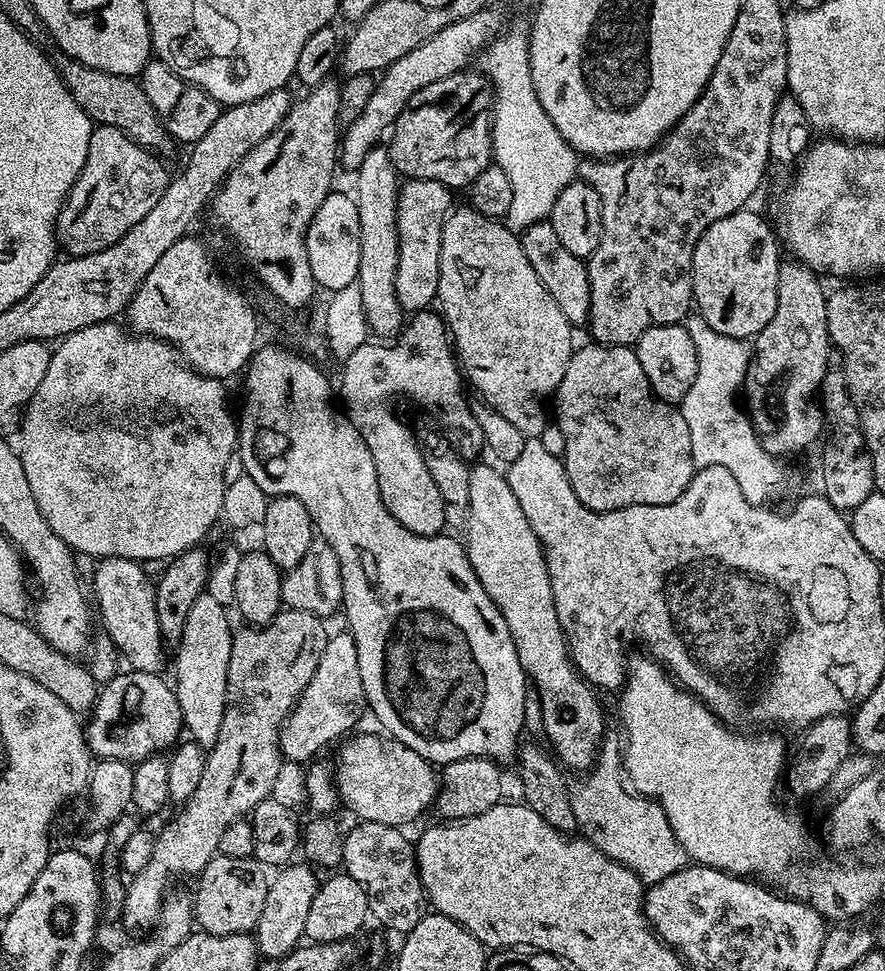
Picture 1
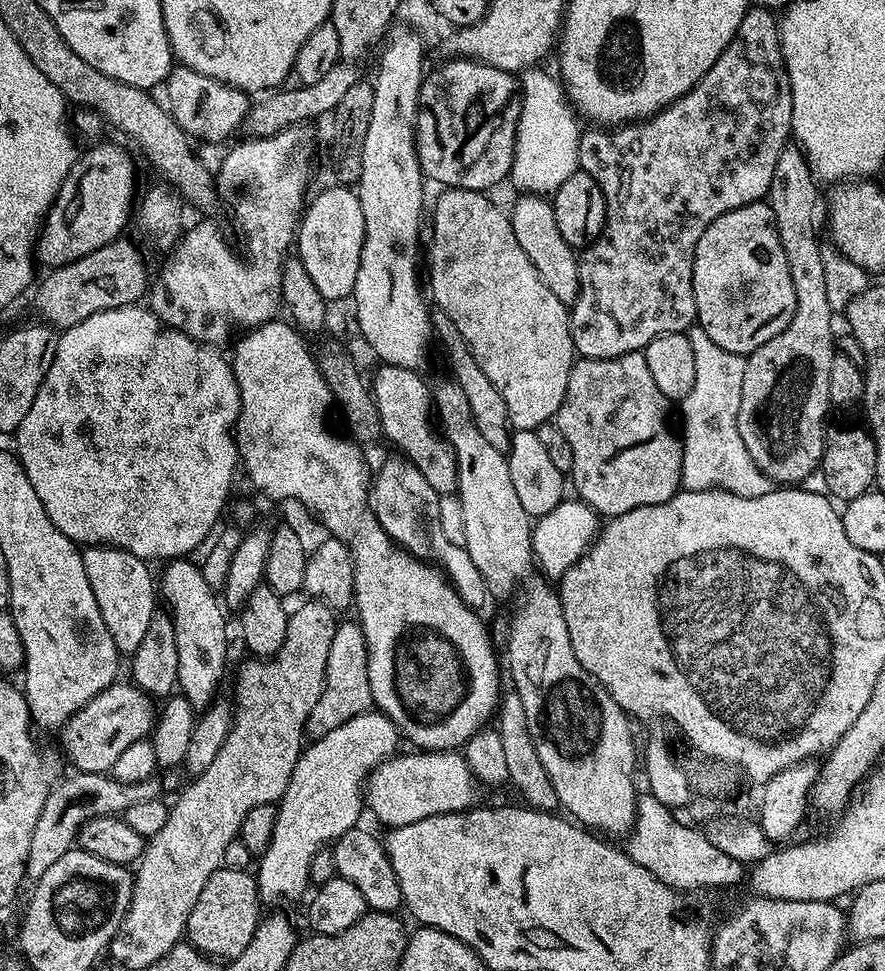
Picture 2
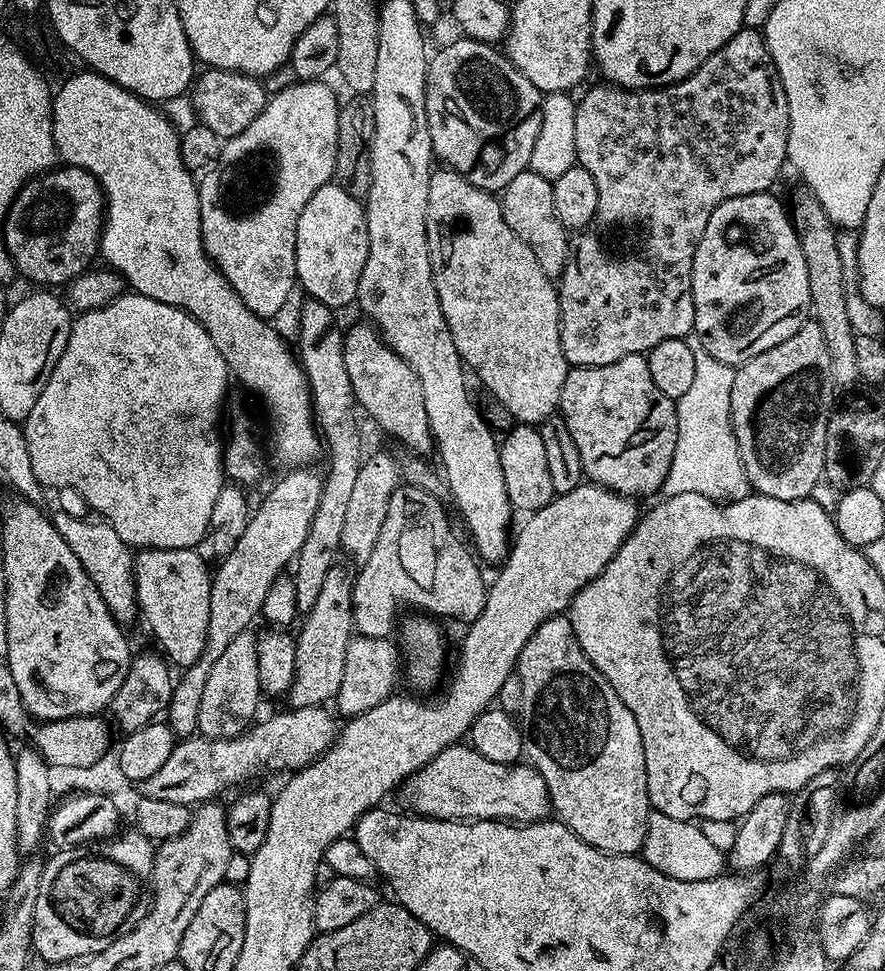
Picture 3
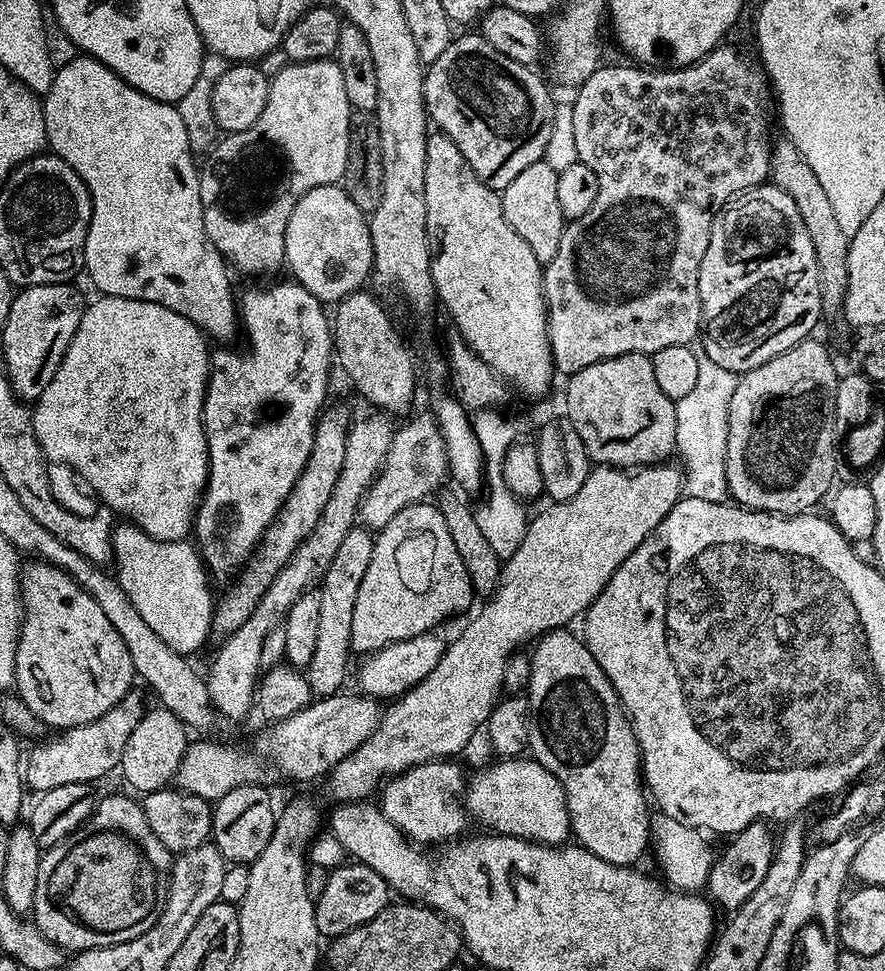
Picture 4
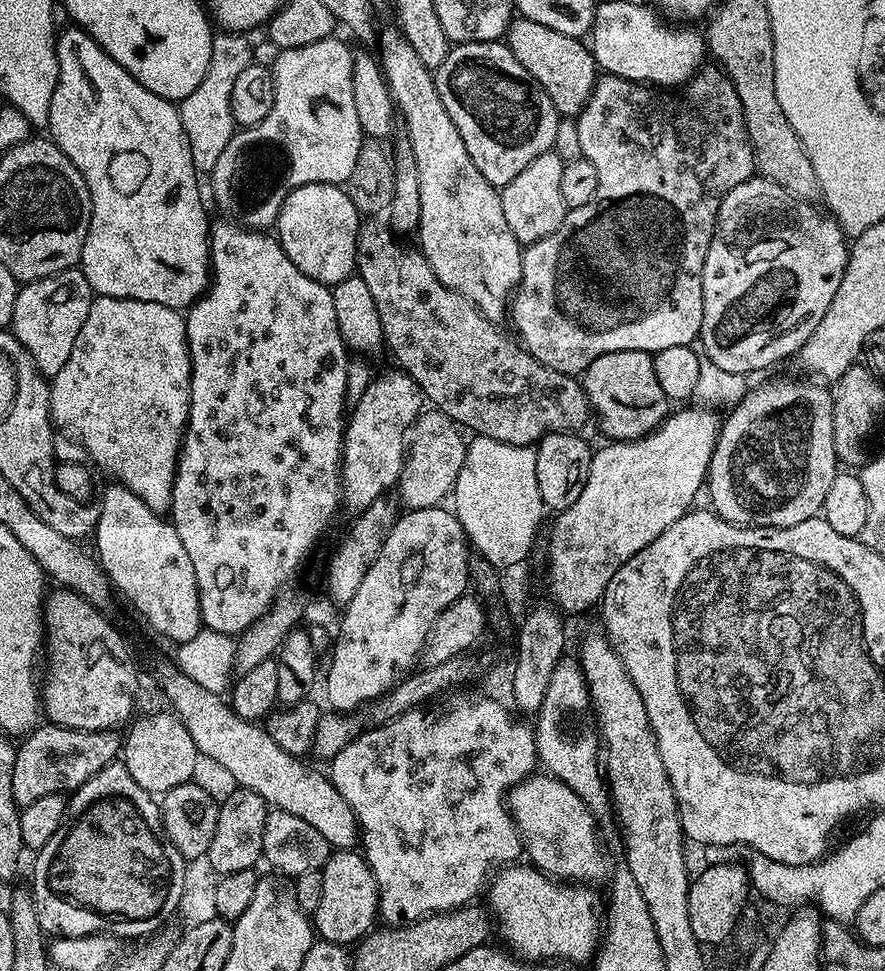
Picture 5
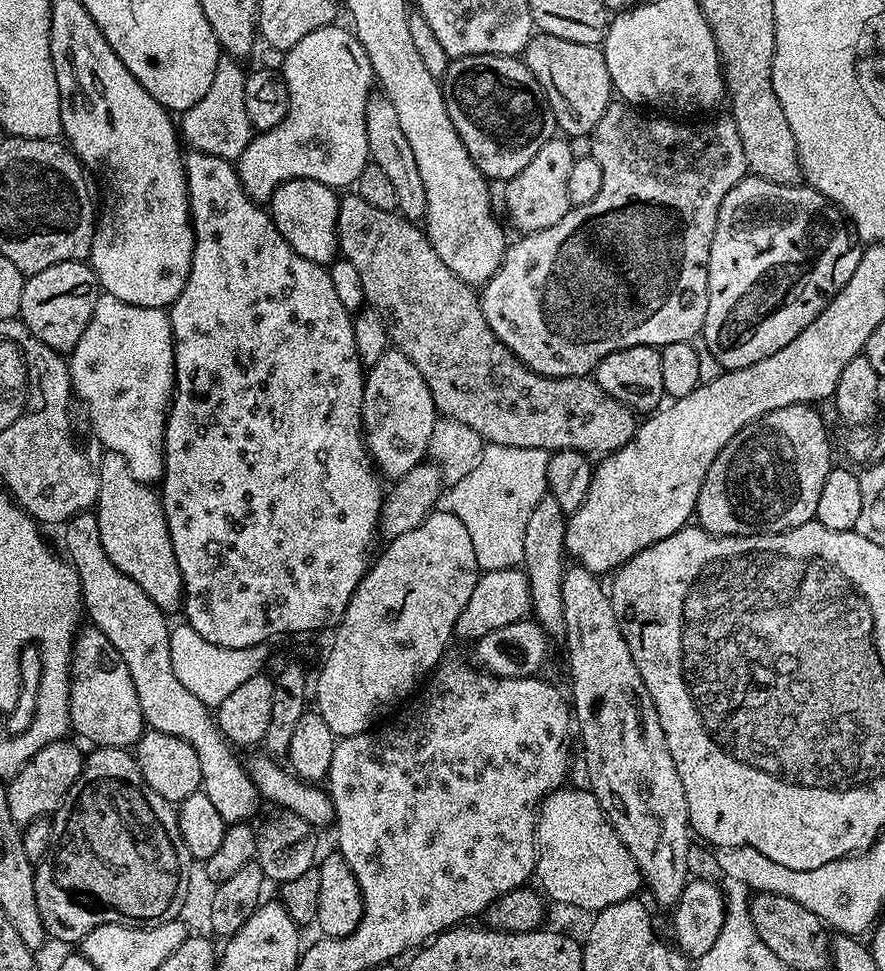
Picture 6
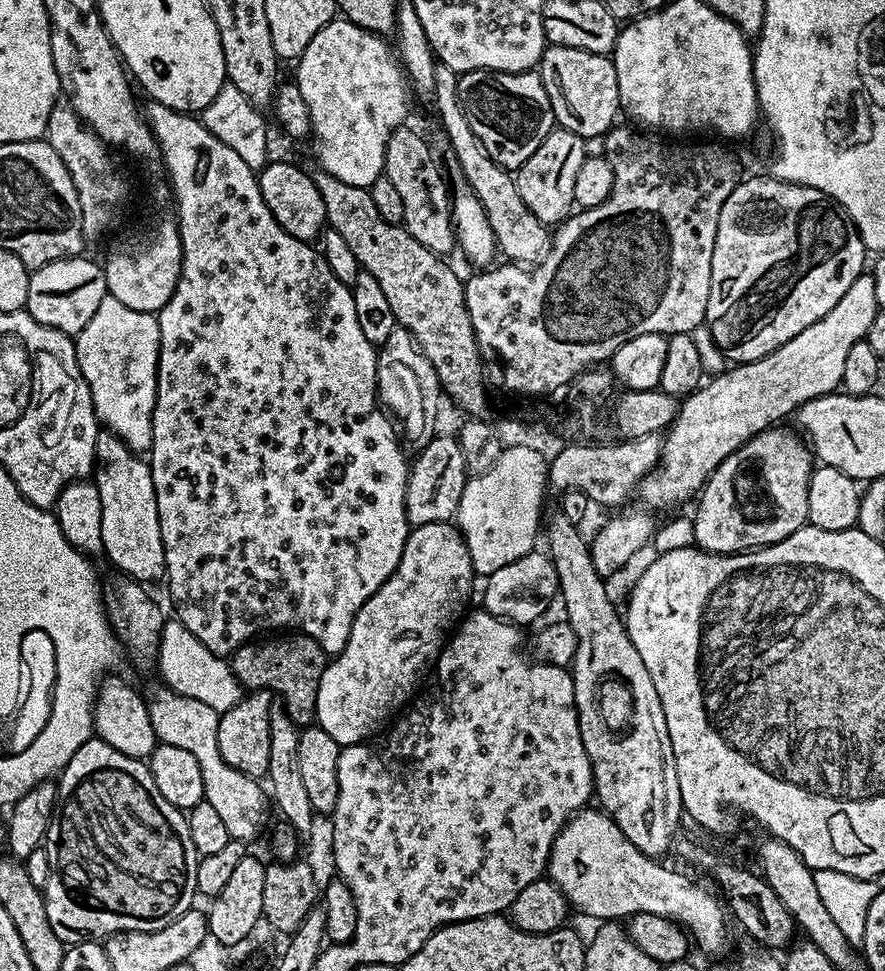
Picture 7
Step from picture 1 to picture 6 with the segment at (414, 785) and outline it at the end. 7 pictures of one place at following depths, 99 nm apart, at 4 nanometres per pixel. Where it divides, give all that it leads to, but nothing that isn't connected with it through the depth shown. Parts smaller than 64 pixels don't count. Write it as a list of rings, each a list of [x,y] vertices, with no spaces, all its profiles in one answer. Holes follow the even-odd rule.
[[[561,786],[540,802],[536,821],[536,870],[535,879],[549,901],[569,904],[572,908],[583,908],[587,914],[601,912],[606,906],[614,906],[623,900],[631,900],[641,891],[640,871],[622,838],[606,818],[602,806],[587,787],[568,788]]]

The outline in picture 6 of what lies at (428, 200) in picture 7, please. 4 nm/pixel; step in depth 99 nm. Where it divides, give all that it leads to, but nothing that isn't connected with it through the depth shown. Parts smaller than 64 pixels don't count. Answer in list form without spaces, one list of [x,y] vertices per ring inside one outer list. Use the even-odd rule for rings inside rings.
[[[373,94],[368,97],[366,132],[371,163],[377,164],[390,178],[394,194],[398,197],[400,215],[405,220],[423,221],[426,210],[426,186],[422,184],[422,174],[418,172],[418,162],[414,159],[414,150],[410,150],[410,141],[406,139],[402,125],[398,123],[398,113],[383,94]]]

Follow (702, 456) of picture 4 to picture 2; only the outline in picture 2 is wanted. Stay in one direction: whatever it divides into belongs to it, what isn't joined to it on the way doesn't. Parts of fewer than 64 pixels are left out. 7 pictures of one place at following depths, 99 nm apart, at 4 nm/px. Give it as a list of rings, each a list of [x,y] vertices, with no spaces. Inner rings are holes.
[[[699,326],[688,329],[686,335],[690,338],[690,346],[694,350],[694,387],[682,401],[684,408],[684,428],[682,439],[684,453],[682,454],[681,485],[689,492],[701,492],[707,488],[722,488],[733,492],[742,498],[758,498],[762,494],[773,491],[774,481],[750,458],[746,450],[746,442],[742,442],[742,434],[738,434],[738,406],[742,402],[742,378],[746,378],[746,359],[730,350],[722,350],[718,342],[713,342],[710,334]]]

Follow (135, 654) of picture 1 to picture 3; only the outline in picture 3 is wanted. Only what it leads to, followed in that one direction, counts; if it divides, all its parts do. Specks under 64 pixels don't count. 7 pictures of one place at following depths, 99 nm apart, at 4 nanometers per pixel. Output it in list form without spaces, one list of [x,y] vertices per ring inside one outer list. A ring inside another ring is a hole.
[[[60,512],[51,517],[52,524],[66,538],[66,546],[74,550],[74,555],[78,562],[90,574],[90,582],[98,586],[98,594],[102,602],[110,610],[110,614],[115,618],[117,624],[128,626],[132,619],[137,619],[138,605],[136,602],[136,570],[134,567],[134,552],[128,547],[122,538],[105,520],[91,518],[92,520],[79,520],[76,516],[71,516],[68,512]]]

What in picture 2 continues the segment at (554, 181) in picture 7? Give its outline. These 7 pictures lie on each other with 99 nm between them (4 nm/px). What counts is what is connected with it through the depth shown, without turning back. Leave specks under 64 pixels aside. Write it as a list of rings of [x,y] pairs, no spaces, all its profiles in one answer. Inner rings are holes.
[[[531,194],[517,195],[516,205],[510,208],[510,219],[514,238],[518,238],[518,246],[526,253],[526,258],[534,262],[534,270],[542,274],[542,282],[554,293],[554,298],[566,306],[571,306],[578,298],[580,285],[580,256],[577,249],[570,247],[566,238],[558,230],[558,222],[554,222],[554,210],[551,199]]]

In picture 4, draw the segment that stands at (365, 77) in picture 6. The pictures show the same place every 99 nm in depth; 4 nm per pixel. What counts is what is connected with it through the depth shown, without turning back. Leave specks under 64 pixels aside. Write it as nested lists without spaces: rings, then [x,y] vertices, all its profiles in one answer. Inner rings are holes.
[[[332,58],[285,65],[277,76],[271,77],[266,106],[258,122],[254,122],[250,130],[225,135],[224,141],[221,139],[211,149],[212,157],[199,169],[206,234],[224,255],[225,261],[235,271],[237,268],[248,276],[276,272],[285,267],[286,222],[290,222],[294,206],[298,206],[301,198],[318,186],[340,184],[348,169],[354,109],[350,98],[346,98],[342,70]]]

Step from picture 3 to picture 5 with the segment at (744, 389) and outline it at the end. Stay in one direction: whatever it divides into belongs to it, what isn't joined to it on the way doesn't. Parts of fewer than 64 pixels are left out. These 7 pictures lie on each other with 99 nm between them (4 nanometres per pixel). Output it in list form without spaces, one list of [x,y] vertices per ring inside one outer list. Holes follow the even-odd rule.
[[[776,380],[773,384],[764,384],[761,388],[749,387],[741,400],[731,405],[732,412],[723,417],[720,434],[716,437],[716,448],[712,451],[712,461],[708,467],[706,491],[711,511],[731,524],[739,524],[745,528],[785,528],[798,526],[798,522],[813,519],[823,509],[826,493],[834,483],[838,471],[838,461],[834,450],[834,410],[832,409],[832,393],[823,383],[808,380]]]

